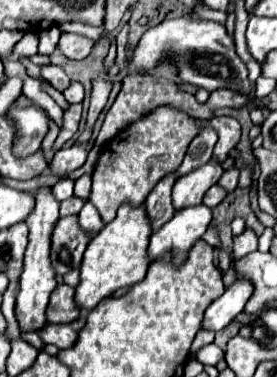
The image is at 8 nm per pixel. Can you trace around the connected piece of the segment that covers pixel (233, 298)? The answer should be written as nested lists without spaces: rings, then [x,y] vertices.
[[[236,279],[234,285],[230,285],[222,297],[218,297],[204,313],[202,319],[202,331],[220,331],[224,329],[246,305],[246,301],[252,295],[252,285],[244,279]]]

